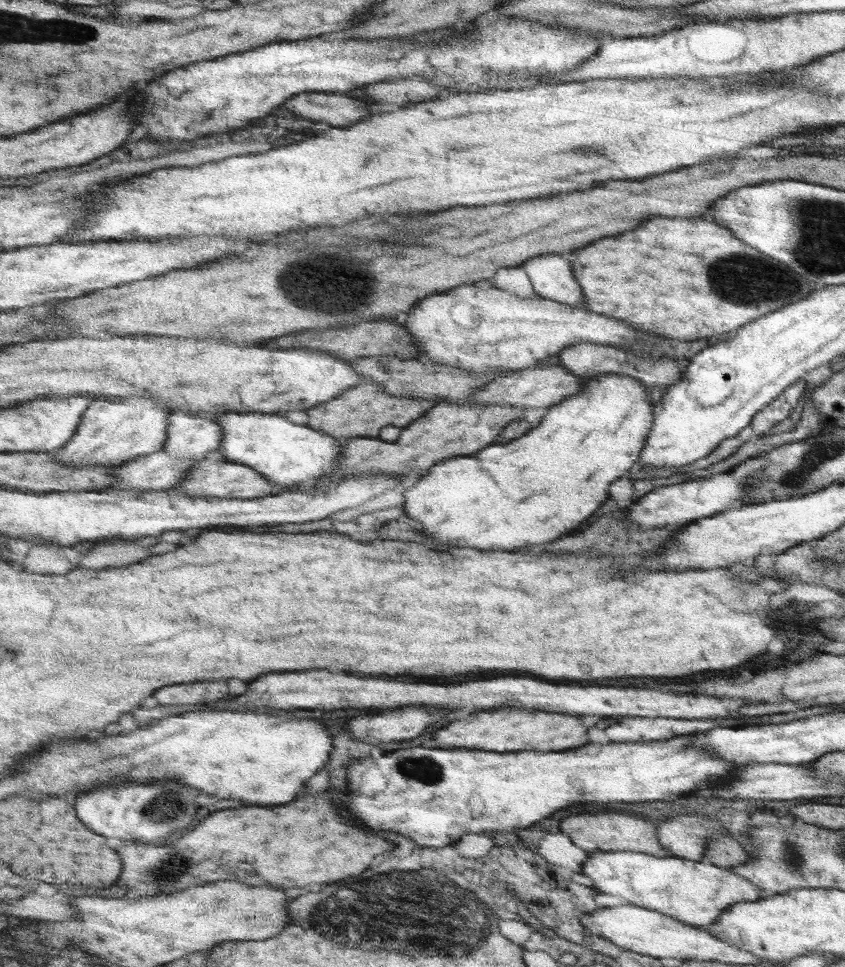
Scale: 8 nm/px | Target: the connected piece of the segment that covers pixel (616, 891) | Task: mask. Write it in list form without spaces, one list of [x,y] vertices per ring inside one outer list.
[[[614,851],[593,853],[582,864],[580,880],[592,885],[599,893],[620,896],[634,906],[656,910],[675,917],[685,924],[708,927],[739,903],[764,898],[764,892],[730,868],[678,857],[657,857],[647,853]]]

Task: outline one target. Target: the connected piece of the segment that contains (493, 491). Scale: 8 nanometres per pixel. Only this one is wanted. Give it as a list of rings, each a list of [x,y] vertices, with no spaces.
[[[624,373],[592,377],[582,392],[550,407],[540,425],[524,437],[506,444],[495,442],[473,455],[436,464],[432,472],[420,476],[416,486],[402,492],[406,516],[420,524],[420,532],[430,536],[438,550],[516,550],[556,540],[556,536],[584,522],[606,500],[610,484],[639,461],[654,425],[654,410],[640,381]]]

